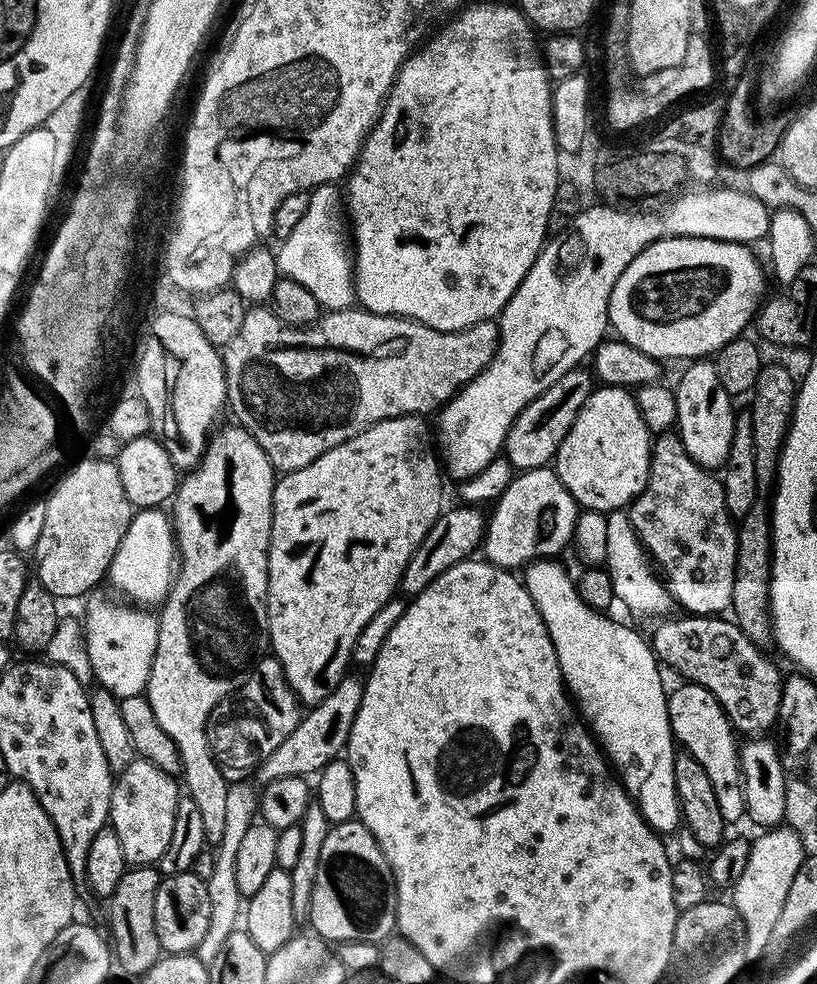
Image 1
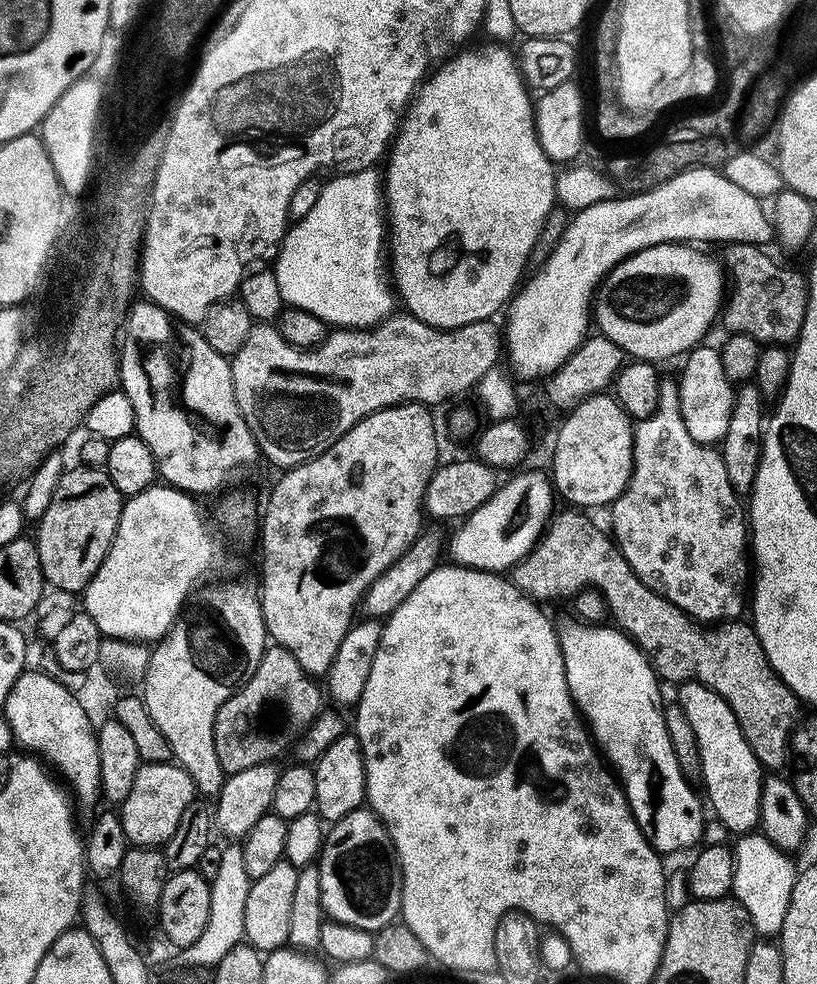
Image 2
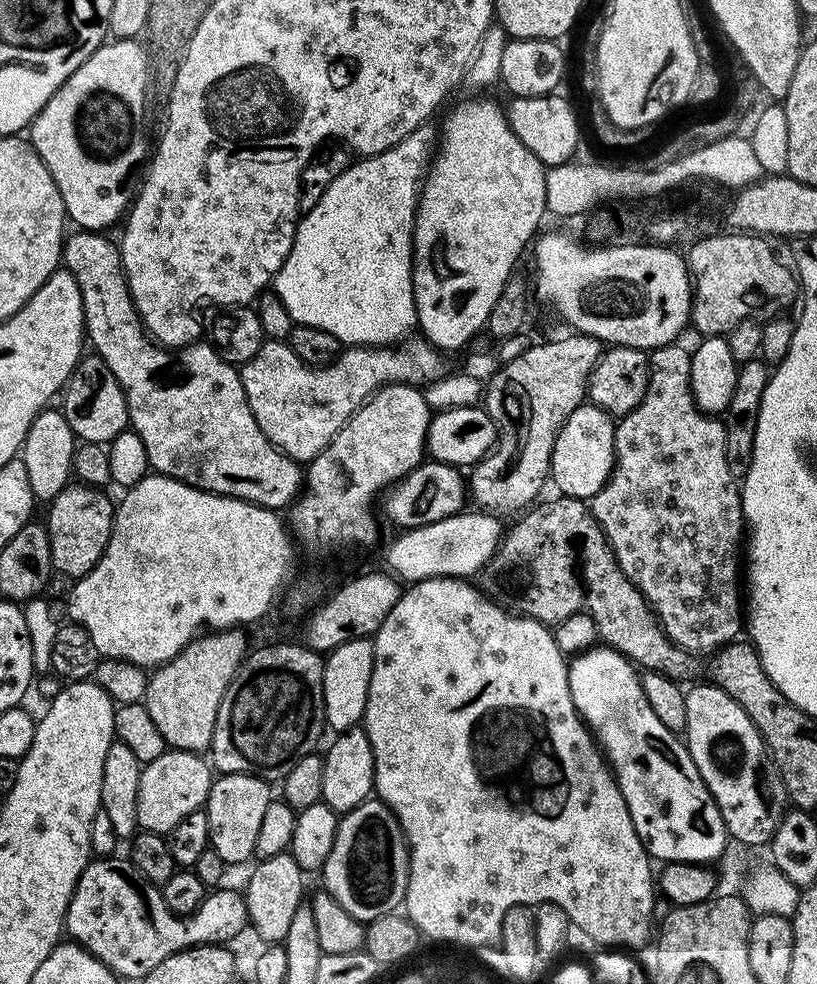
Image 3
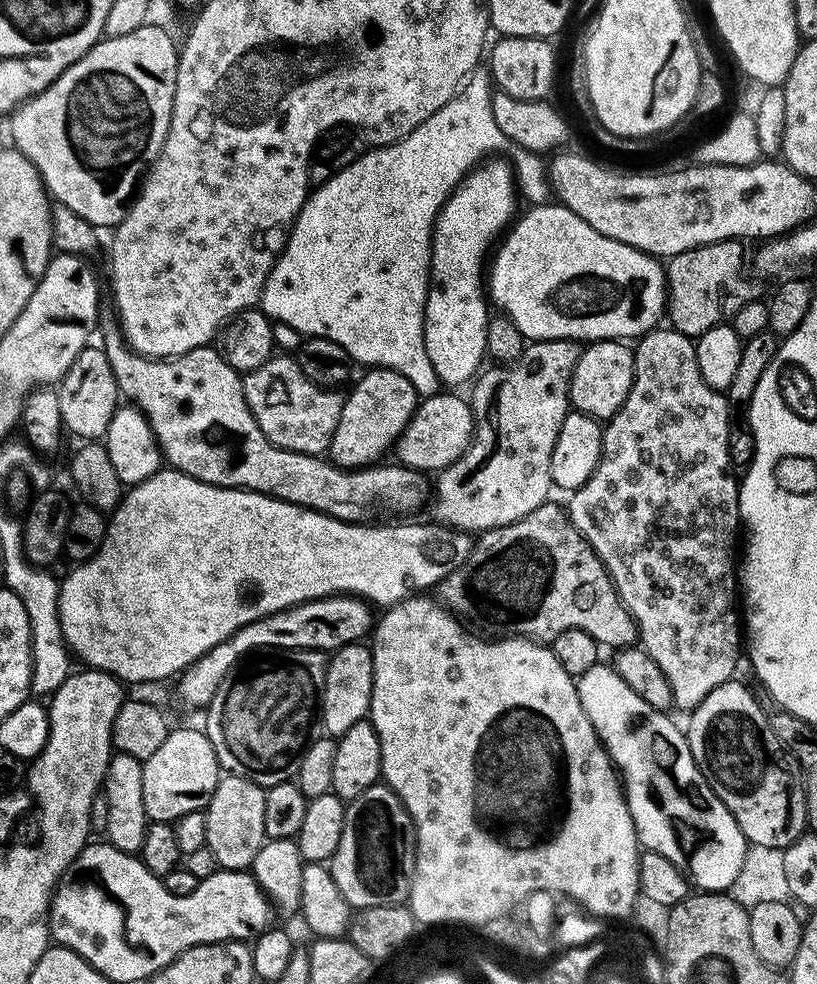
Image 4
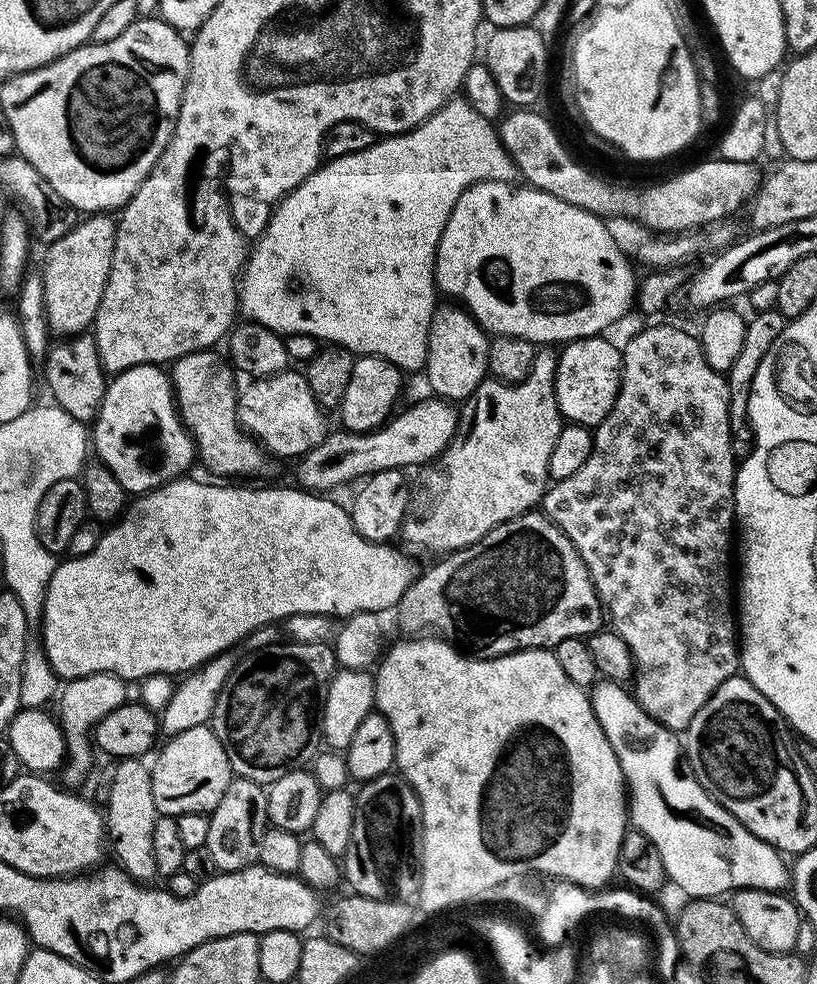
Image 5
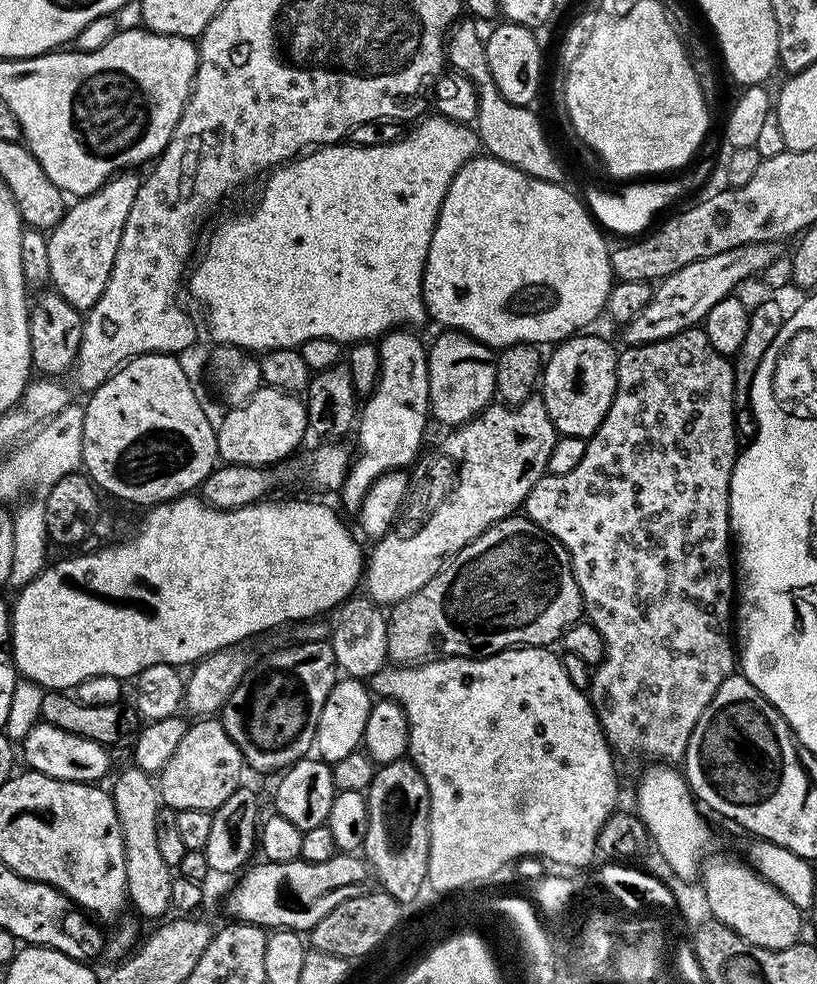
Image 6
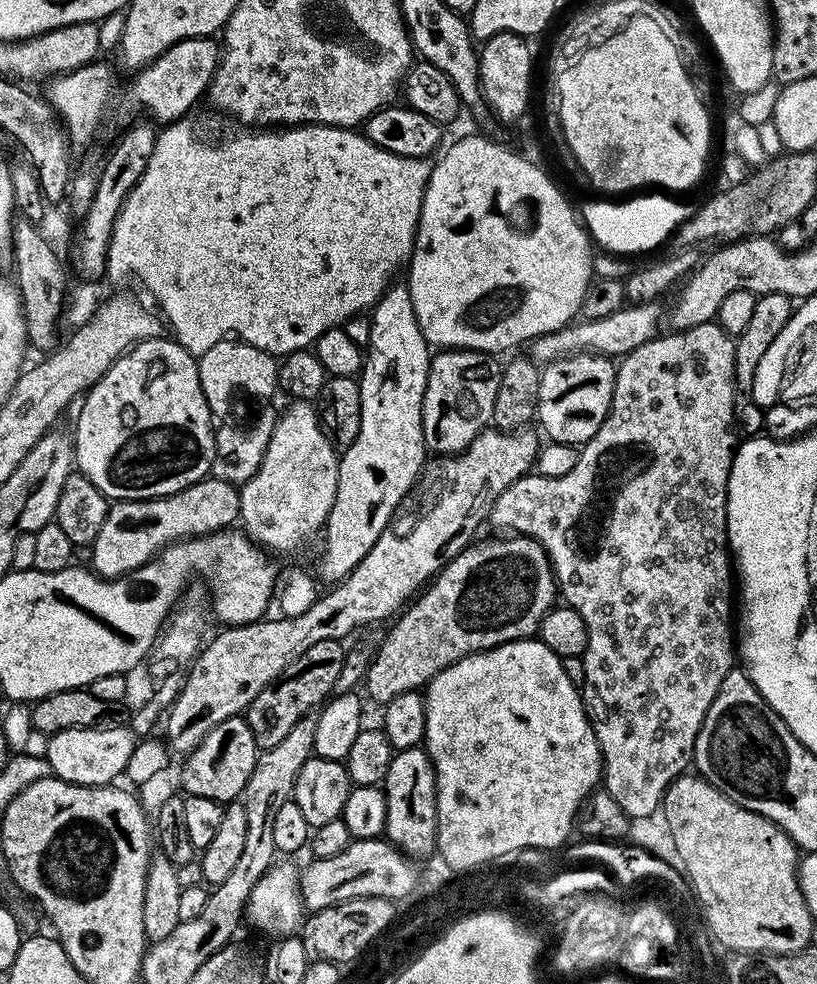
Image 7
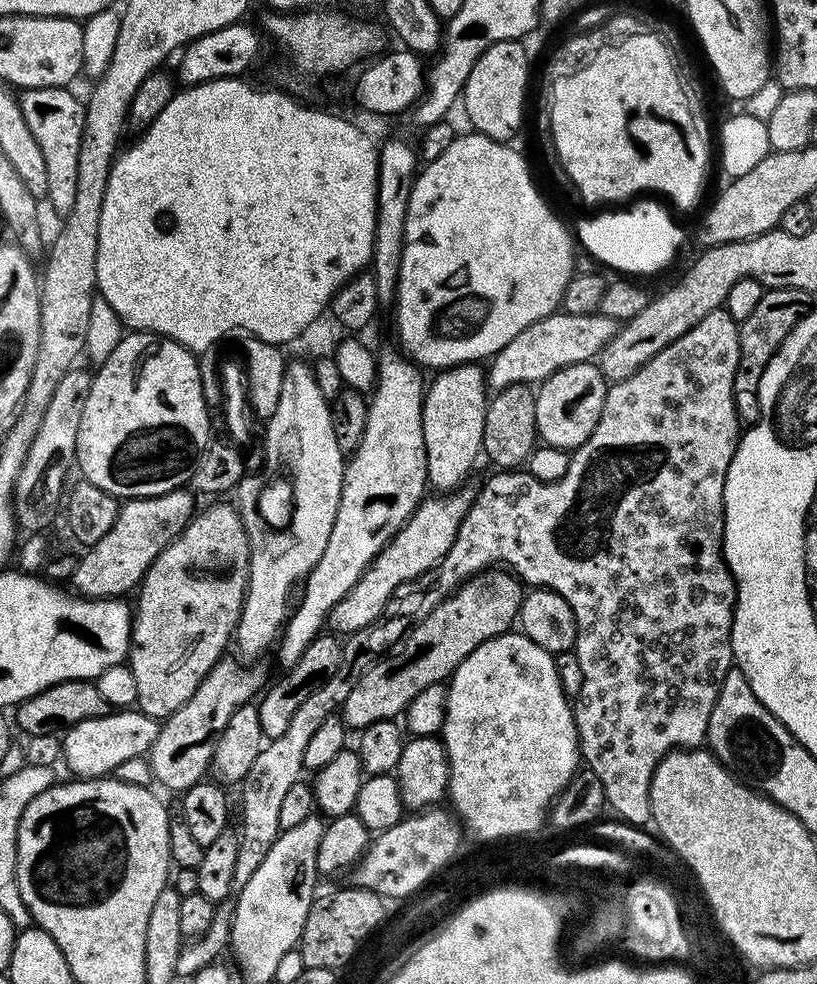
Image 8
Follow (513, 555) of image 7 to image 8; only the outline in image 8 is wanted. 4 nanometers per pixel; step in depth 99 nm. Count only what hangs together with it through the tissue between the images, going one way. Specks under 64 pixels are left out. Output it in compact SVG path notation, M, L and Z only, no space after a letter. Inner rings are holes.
M489 570L480 572L464 581L451 596L445 596L443 602L434 606L434 610L423 613L408 629L408 633L401 638L393 648L385 652L384 657L362 678L358 678L358 686L350 690L346 702L342 706L342 719L349 729L363 730L379 720L396 720L416 695L422 694L426 686L444 684L456 671L456 667L475 650L478 645L495 636L503 636L517 623L520 614L520 604L524 600L524 592L519 579L508 570Z

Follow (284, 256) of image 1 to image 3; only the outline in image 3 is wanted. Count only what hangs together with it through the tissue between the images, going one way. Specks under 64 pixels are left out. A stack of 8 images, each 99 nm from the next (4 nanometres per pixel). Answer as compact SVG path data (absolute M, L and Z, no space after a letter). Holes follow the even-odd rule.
M431 123L422 124L415 128L402 142L398 142L393 148L387 148L385 152L377 156L365 156L357 159L334 182L330 182L330 190L318 198L318 206L314 210L303 213L296 225L296 237L292 243L290 254L286 262L274 277L274 291L276 297L286 306L290 318L296 324L314 326L318 330L326 330L326 334L334 334L334 338L340 340L344 346L395 346L401 340L411 337L417 327L416 299L414 298L414 282L412 281L412 231L416 221L416 210L420 206L420 189L422 181L427 177L430 161L434 156L434 149L438 144L437 129Z

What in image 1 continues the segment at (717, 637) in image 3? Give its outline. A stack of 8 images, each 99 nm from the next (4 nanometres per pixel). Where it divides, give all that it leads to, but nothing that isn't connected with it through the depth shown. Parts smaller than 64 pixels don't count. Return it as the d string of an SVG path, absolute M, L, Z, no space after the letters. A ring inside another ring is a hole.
M675 431L655 437L648 481L627 514L644 551L662 573L673 601L679 607L681 604L685 613L714 616L731 609L738 524L726 510L721 477L694 462Z

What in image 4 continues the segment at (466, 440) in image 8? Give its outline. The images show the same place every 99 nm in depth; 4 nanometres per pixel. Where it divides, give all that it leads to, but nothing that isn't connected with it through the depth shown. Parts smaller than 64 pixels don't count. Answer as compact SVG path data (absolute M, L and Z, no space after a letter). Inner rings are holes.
M496 158L473 168L436 216L436 225L432 228L432 279L424 311L424 341L441 385L467 385L481 371L480 363L486 360L486 326L490 319L484 277L486 261L517 215L516 200L518 185L514 173L503 159Z

